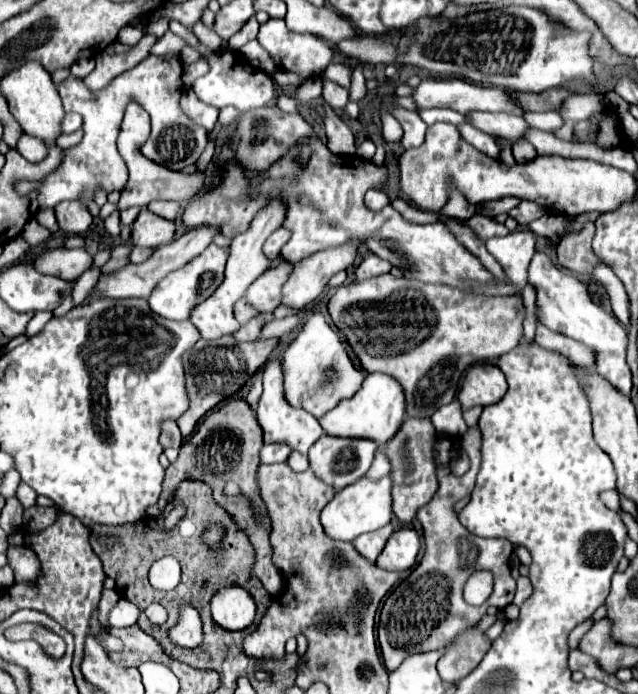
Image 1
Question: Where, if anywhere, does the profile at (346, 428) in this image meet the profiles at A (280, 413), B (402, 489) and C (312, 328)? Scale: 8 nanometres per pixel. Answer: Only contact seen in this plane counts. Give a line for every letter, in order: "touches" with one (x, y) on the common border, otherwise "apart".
A: touches (321, 426)
B: touches (397, 431)
C: touches (344, 398)

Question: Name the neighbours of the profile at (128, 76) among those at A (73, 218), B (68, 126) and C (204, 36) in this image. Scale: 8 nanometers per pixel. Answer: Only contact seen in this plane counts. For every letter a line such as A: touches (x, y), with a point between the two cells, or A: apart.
A: touches (69, 200)
B: touches (77, 114)
C: apart

